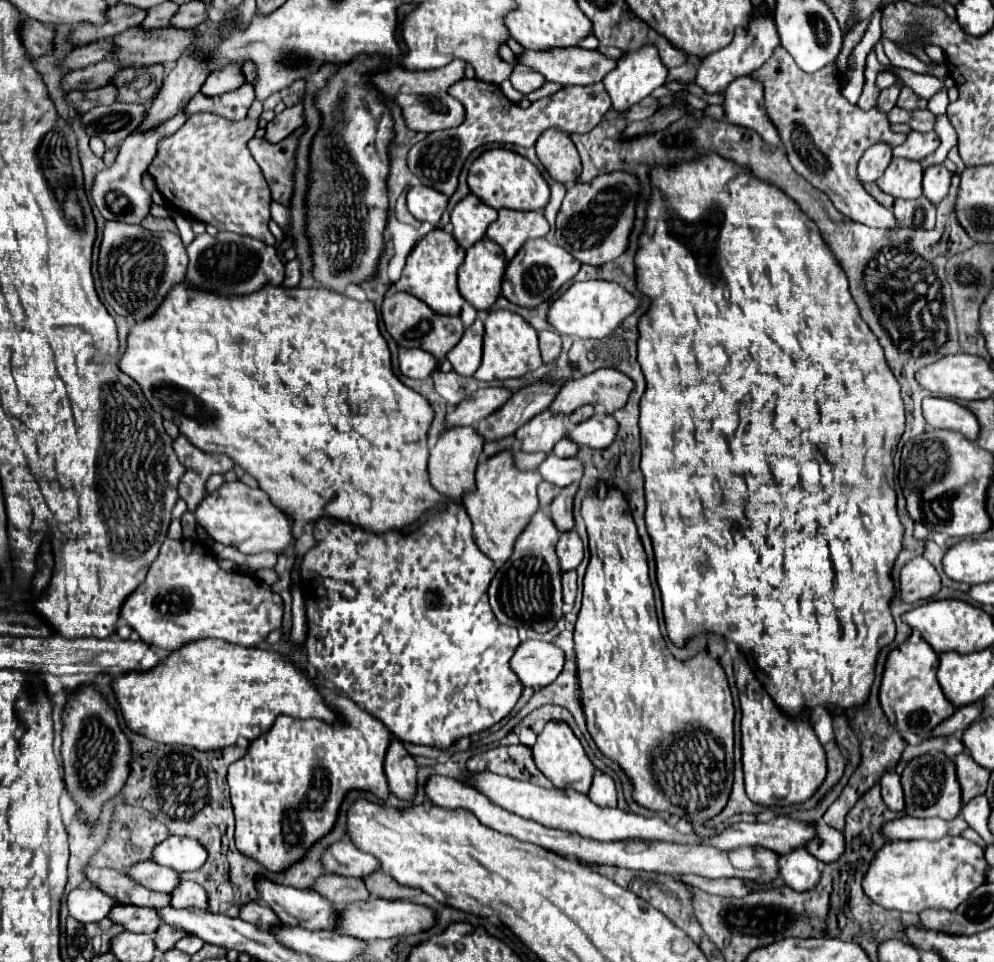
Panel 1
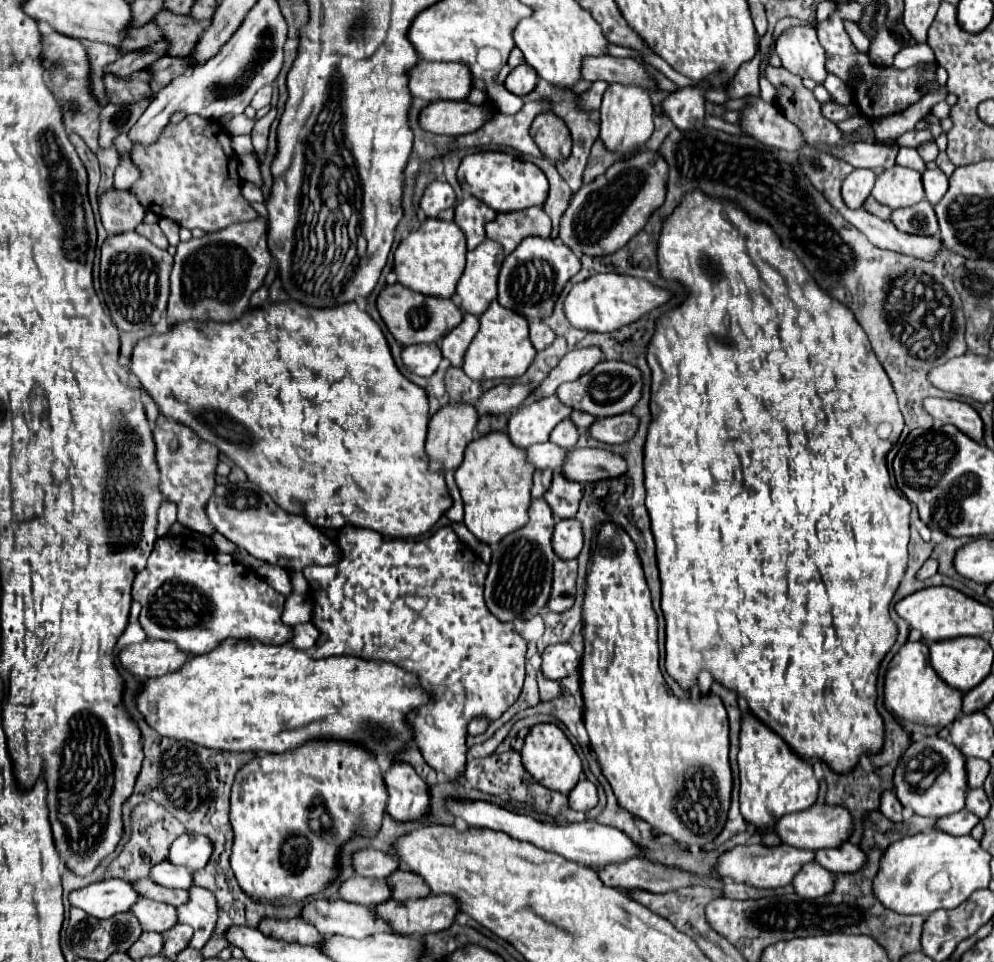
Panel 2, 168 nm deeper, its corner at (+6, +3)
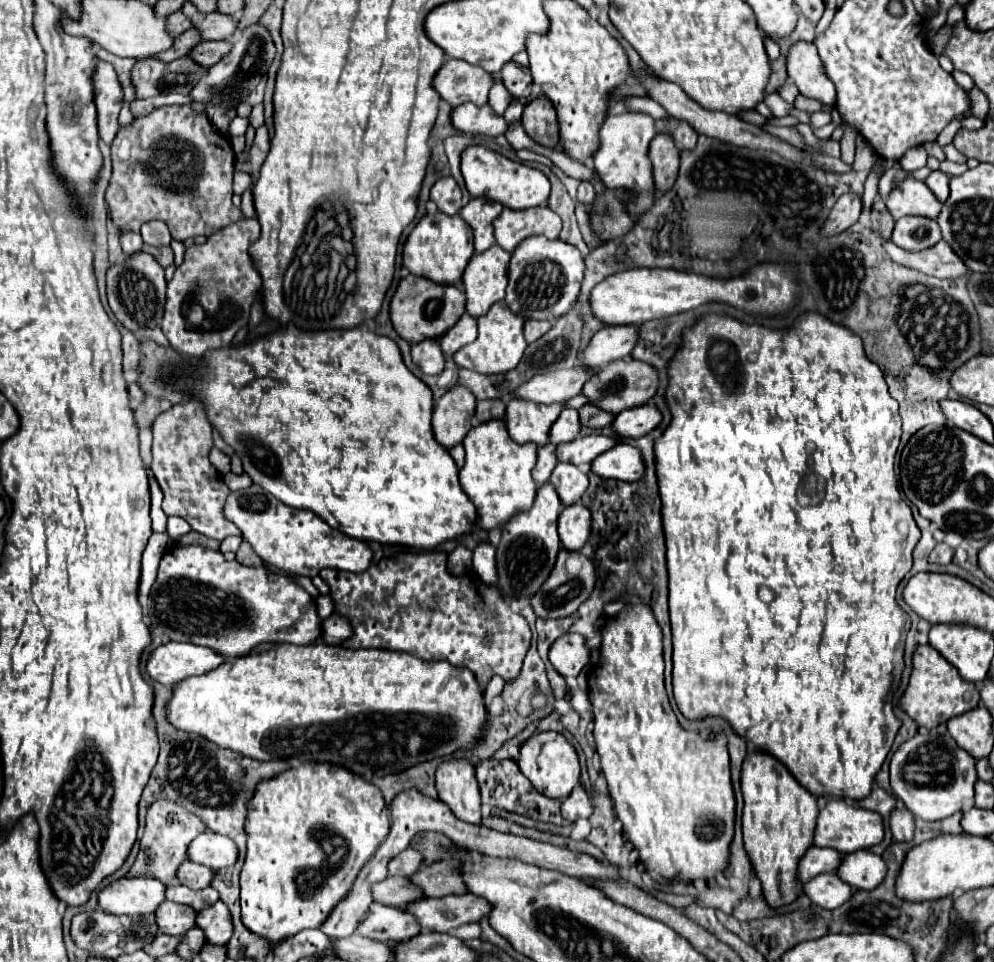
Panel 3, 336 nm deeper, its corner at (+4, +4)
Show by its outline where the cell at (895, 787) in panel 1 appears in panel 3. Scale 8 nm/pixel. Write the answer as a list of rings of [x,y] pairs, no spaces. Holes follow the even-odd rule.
[[[894,809],[890,815],[890,829],[896,841],[912,841],[914,839],[914,815],[906,809]]]

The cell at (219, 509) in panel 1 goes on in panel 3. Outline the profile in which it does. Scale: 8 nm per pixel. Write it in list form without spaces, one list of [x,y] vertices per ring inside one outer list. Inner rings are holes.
[[[260,485],[234,491],[228,497],[224,513],[230,521],[234,521],[234,525],[238,525],[242,537],[254,547],[260,559],[292,575],[316,577],[326,567],[362,573],[362,569],[368,569],[372,563],[372,549],[368,547],[368,543],[338,533],[316,513],[282,505],[282,501],[266,493]]]

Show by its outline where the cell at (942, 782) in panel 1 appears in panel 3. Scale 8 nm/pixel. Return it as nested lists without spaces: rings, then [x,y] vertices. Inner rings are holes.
[[[920,731],[916,737],[908,739],[892,755],[890,761],[890,785],[892,793],[904,801],[906,809],[924,821],[940,821],[952,817],[954,813],[966,809],[974,797],[976,767],[974,757],[956,745],[956,741],[946,735],[932,735],[930,731]]]

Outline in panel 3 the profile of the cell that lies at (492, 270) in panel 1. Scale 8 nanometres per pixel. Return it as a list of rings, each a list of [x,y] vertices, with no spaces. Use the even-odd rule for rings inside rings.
[[[500,245],[490,247],[486,253],[472,255],[462,275],[462,287],[468,297],[466,311],[472,317],[484,315],[496,301],[504,299],[508,285],[510,253]]]

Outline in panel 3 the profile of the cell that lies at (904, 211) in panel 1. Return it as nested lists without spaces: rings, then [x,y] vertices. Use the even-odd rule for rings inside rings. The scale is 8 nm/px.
[[[902,217],[896,221],[892,241],[906,251],[922,251],[934,247],[942,239],[938,223],[924,217]]]

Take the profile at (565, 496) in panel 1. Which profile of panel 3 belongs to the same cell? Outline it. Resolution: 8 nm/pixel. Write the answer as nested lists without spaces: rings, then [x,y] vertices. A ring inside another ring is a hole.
[[[560,461],[554,467],[550,481],[556,485],[564,507],[578,503],[582,493],[588,489],[588,475],[580,467],[564,463],[564,461]]]

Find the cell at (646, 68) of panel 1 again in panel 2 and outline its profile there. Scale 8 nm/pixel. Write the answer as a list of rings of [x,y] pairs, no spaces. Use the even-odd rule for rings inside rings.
[[[608,84],[608,90],[602,98],[602,124],[600,124],[600,140],[608,150],[628,154],[642,146],[654,132],[654,108],[648,96],[648,90],[638,84]]]

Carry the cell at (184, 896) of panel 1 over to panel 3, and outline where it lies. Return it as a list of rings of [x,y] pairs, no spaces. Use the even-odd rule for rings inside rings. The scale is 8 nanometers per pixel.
[[[218,901],[214,907],[198,911],[196,925],[204,931],[208,943],[214,945],[226,945],[232,937],[232,915],[222,901]]]

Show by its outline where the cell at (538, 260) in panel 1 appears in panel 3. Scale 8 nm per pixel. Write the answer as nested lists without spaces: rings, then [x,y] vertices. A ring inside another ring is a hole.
[[[538,235],[536,237],[528,237],[512,253],[510,271],[508,271],[508,287],[506,287],[506,299],[504,301],[510,307],[510,311],[520,315],[522,319],[554,321],[554,319],[566,315],[574,307],[574,303],[578,301],[582,277],[584,277],[584,259],[582,259],[580,251],[574,245],[564,243],[560,239],[550,241],[550,239],[538,237]]]

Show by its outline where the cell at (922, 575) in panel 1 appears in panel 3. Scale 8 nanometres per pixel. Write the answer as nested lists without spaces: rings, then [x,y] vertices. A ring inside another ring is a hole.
[[[938,543],[928,559],[930,559],[930,563],[936,563],[936,565],[948,565],[952,561],[952,557],[954,557],[954,549],[948,547],[946,543]]]

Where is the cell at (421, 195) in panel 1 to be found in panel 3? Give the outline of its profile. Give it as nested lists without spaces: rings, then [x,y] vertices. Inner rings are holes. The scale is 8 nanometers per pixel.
[[[442,177],[434,183],[430,191],[430,199],[438,205],[438,209],[446,215],[456,215],[462,207],[462,191],[454,177]]]

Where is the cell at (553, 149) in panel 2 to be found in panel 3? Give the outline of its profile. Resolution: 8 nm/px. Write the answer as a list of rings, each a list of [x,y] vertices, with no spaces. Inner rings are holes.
[[[538,97],[530,103],[524,105],[522,113],[522,125],[524,131],[540,145],[546,147],[556,147],[560,137],[558,137],[558,123],[556,123],[556,113],[552,107],[552,101],[546,97]]]

